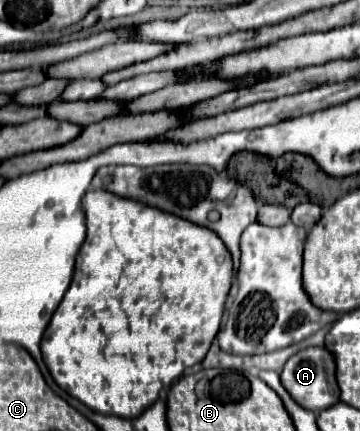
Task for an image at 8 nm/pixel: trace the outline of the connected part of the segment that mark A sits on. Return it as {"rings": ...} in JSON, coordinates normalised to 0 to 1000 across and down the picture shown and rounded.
{"rings":[[[856,805],[806,828],[783,856],[778,879],[811,926],[856,954],[889,958],[894,949],[911,949],[944,930],[944,903],[928,875],[928,833],[922,819],[911,819],[900,805]]]}

